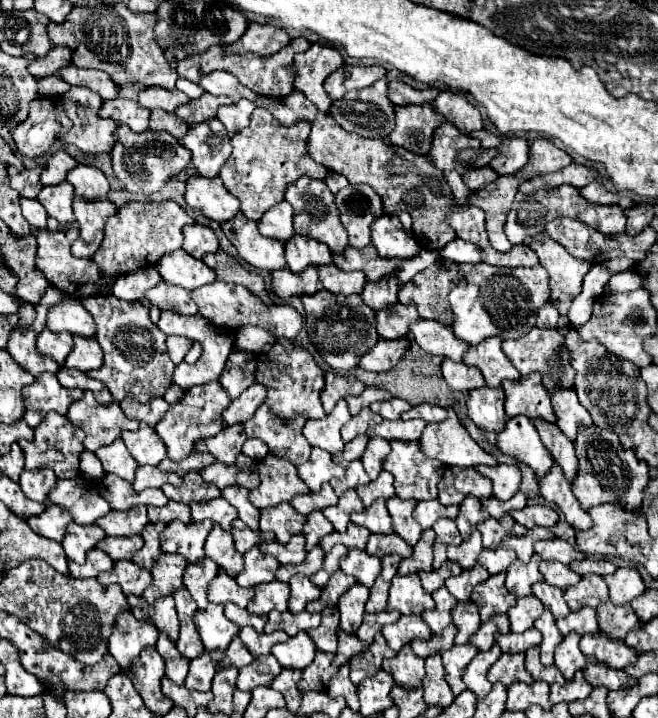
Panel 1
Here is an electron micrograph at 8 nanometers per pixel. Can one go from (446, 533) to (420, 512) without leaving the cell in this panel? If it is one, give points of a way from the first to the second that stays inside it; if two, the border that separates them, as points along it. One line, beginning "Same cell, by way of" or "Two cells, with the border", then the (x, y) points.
Two cells, with the border (432, 528), (432, 526), (439, 519), (447, 518), (455, 520)

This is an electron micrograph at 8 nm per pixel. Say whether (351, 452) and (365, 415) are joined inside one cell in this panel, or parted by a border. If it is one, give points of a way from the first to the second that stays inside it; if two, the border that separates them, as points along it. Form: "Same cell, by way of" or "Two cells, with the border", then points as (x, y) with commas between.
Two cells, with the border (346, 444), (349, 443), (349, 441), (352, 441), (354, 438), (366, 434)

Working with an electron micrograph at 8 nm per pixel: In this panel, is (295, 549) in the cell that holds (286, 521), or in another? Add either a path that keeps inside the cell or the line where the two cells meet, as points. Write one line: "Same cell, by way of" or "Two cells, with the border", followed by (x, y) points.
Two cells, with the border (276, 541), (281, 545), (286, 545), (293, 535), (302, 534)

